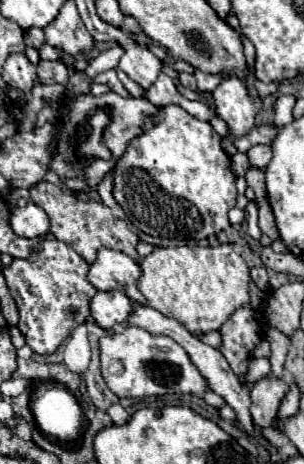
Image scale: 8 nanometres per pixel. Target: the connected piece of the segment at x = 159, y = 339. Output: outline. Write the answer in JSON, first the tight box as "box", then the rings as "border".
{"box":[101,327,207,397],"border":[[[127,327],[123,333],[107,335],[101,339],[101,373],[107,387],[117,397],[147,397],[165,393],[205,393],[207,379],[191,363],[187,351],[171,337],[151,335],[141,327]]]}

